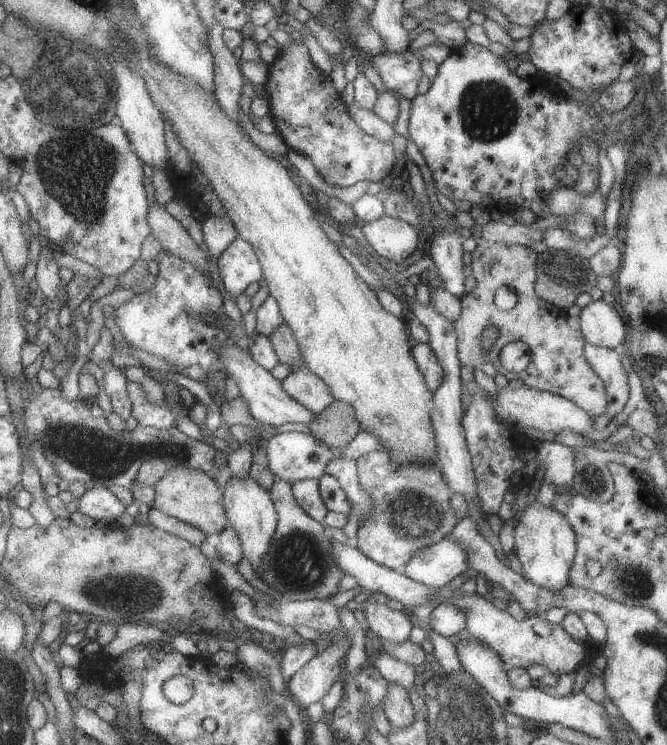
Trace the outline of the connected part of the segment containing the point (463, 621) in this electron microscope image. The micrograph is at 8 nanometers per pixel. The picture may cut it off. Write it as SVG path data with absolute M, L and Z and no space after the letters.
M445 602L435 606L429 615L429 622L438 633L449 637L468 627L468 614L467 609Z

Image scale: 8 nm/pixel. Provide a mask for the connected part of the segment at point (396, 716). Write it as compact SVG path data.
M391 683L384 712L391 727L404 729L416 721L415 708L411 704L409 691L396 683Z

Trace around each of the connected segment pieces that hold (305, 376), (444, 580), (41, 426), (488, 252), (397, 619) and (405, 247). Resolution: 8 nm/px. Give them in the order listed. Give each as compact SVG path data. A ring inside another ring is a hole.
M303 366L283 379L285 390L316 415L332 406L336 396L329 385L316 372Z
M445 539L421 549L401 572L417 582L440 588L469 569L466 548L453 539Z
M24 374L20 379L24 386L23 396L26 402L26 431L32 442L39 439L43 441L47 458L56 466L62 480L69 484L91 480L101 487L109 488L117 484L131 490L141 465L153 457L164 458L171 469L185 465L211 474L211 470L217 467L218 450L191 438L178 426L156 429L137 425L131 431L125 428L122 434L117 434L109 426L107 418L103 415L97 418L91 414L89 406L80 396L69 402L63 398L60 388L42 389L40 394L35 394Z
M478 237L478 247L471 256L472 275L477 284L473 292L461 299L461 316L452 322L459 340L459 362L473 368L481 368L483 364L491 362L496 372L505 376L507 381L519 378L525 387L565 397L591 417L603 414L607 402L604 382L582 355L582 346L585 344L582 332L567 324L564 309L558 309L536 295L535 251L525 245L491 242ZM503 284L516 294L515 305L506 311L495 304L495 294ZM489 326L498 328L500 335L492 347L486 349L483 339L485 329ZM515 341L525 341L530 350L529 364L518 373L506 371L500 359L505 344Z
M366 600L361 605L362 612L369 628L380 637L394 643L402 643L409 640L409 634L413 630L413 624L406 612L393 610L383 603Z
M386 214L383 218L361 224L360 227L367 242L380 256L401 263L417 253L419 234L409 221Z

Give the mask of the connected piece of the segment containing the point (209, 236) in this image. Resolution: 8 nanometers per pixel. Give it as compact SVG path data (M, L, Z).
M209 215L201 221L201 225L204 246L217 259L240 236L239 231L228 216Z

